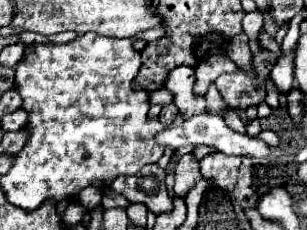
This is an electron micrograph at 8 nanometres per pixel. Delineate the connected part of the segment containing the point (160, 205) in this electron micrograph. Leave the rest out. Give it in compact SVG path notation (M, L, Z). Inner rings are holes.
M149 164L143 172L133 176L117 176L111 182L111 190L123 194L129 202L141 202L151 212L161 214L173 208L173 200L165 188L165 170Z

